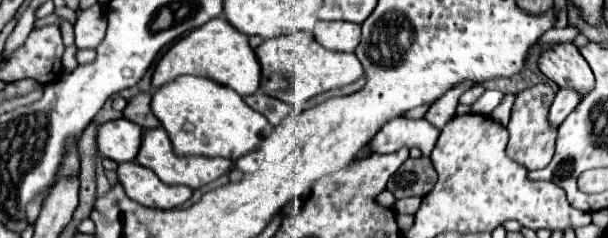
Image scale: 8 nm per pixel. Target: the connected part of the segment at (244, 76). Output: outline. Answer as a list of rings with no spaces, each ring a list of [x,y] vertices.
[[[217,17],[213,21],[207,21],[203,27],[191,31],[183,39],[179,39],[175,45],[171,45],[163,57],[159,59],[151,85],[159,89],[161,85],[173,81],[179,75],[197,75],[197,77],[207,77],[213,79],[225,87],[231,87],[237,91],[241,97],[253,95],[259,89],[259,79],[261,79],[261,67],[259,61],[253,53],[253,49],[247,43],[247,37],[239,31],[235,31],[225,17]]]

